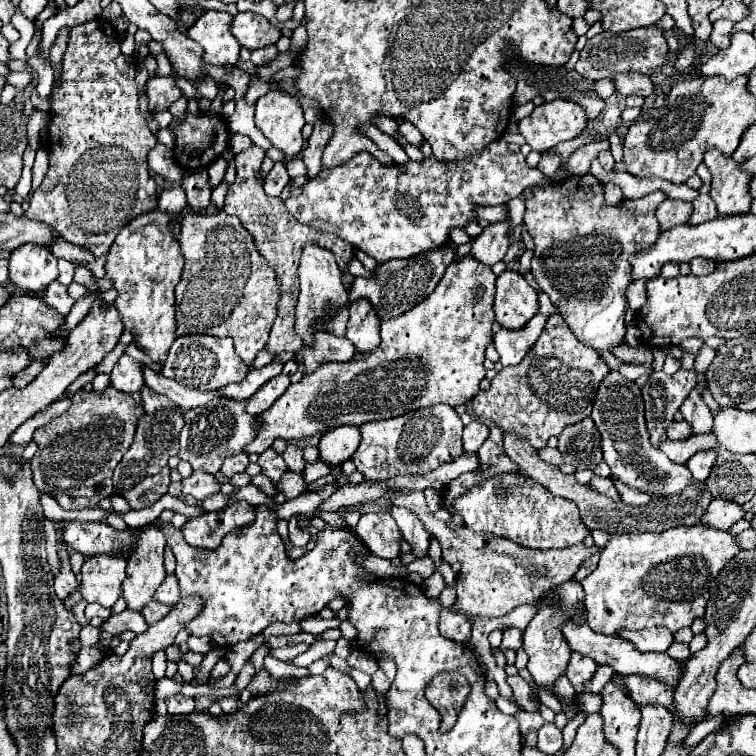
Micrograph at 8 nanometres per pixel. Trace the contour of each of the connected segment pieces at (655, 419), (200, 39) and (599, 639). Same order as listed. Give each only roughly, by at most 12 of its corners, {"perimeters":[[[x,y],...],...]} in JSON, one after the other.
{"perimeters":[[[694,370],[652,372],[642,388],[654,446],[696,384]],[[206,10],[184,34],[206,64],[236,64],[232,16]],[[562,626],[570,650],[622,676],[678,688],[684,672],[668,654],[640,652],[630,640]]]}

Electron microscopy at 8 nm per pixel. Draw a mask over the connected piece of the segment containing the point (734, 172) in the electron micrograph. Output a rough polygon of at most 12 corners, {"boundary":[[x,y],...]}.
{"boundary":[[714,150],[704,162],[712,172],[710,196],[718,214],[748,212],[752,196],[730,156]]}

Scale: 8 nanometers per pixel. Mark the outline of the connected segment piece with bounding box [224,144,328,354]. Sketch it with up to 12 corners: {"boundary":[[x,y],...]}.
{"boundary":[[264,148],[236,154],[224,212],[252,234],[280,284],[266,352],[298,352],[298,260],[320,242],[264,192]]}

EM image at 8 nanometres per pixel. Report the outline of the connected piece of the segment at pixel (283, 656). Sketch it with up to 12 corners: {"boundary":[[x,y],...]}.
{"boundary":[[307,644],[271,649],[269,655],[286,662],[304,653]]}

